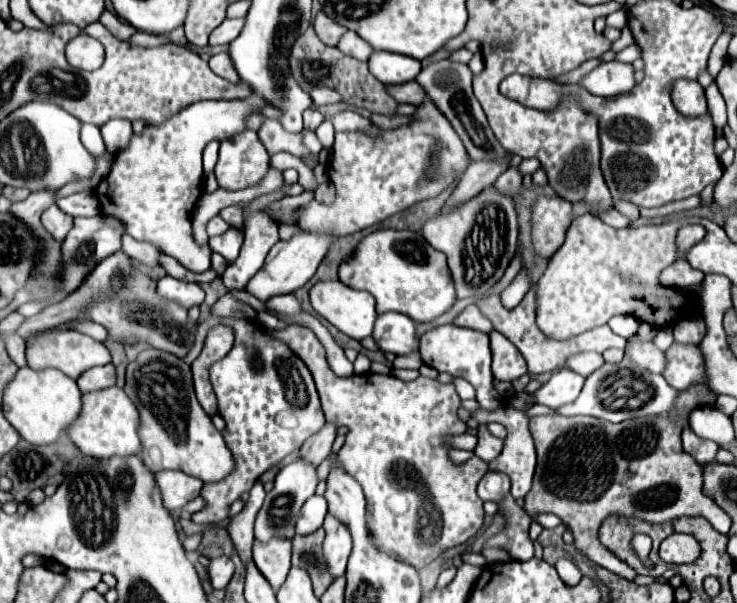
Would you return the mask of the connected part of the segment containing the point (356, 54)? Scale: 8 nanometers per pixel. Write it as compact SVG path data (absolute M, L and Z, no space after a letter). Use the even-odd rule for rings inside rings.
M350 30L340 38L340 42L336 44L336 48L340 52L352 56L352 58L362 60L362 62L366 62L370 58L370 54L374 52L374 48L368 42L364 42L356 32L350 32Z

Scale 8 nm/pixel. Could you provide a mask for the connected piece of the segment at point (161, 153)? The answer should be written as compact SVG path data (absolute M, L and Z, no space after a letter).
M248 96L244 100L202 100L194 102L170 120L166 120L162 126L146 126L140 136L132 136L130 146L116 154L116 162L110 170L110 174L98 184L96 196L100 200L102 212L108 216L116 216L124 222L126 232L134 236L136 240L152 242L156 248L160 248L164 254L170 254L176 258L184 268L192 272L206 272L210 268L210 246L200 246L194 240L192 234L192 202L194 202L194 190L202 186L202 152L208 142L212 140L228 140L240 132L246 130L246 118L258 110L268 106L266 100L260 100L260 96Z

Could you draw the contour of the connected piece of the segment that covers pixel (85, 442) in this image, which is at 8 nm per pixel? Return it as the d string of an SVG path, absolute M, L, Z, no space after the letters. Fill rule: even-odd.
M118 386L106 388L104 392L86 392L82 394L82 410L78 420L68 426L68 438L74 446L88 456L94 458L110 458L110 456L130 456L140 454L140 438L138 438L138 410L126 392Z

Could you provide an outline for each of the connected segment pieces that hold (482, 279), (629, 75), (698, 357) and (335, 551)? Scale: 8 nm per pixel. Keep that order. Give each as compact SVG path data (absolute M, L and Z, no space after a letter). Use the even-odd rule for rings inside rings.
M486 188L470 202L448 214L436 214L422 226L422 236L448 258L448 268L456 284L458 300L486 294L506 272L510 260L516 254L518 240L518 214L512 198L498 194L494 188Z
M618 60L602 62L580 82L590 94L596 96L618 96L630 92L636 86L634 66Z
M672 344L666 352L668 366L664 370L664 378L676 390L686 390L692 384L707 386L704 359L698 346L692 344Z
M332 514L326 516L324 530L326 530L324 558L326 558L330 574L334 578L338 578L346 570L346 562L348 562L348 556L352 550L352 536L350 536L348 528L340 520L336 520Z

